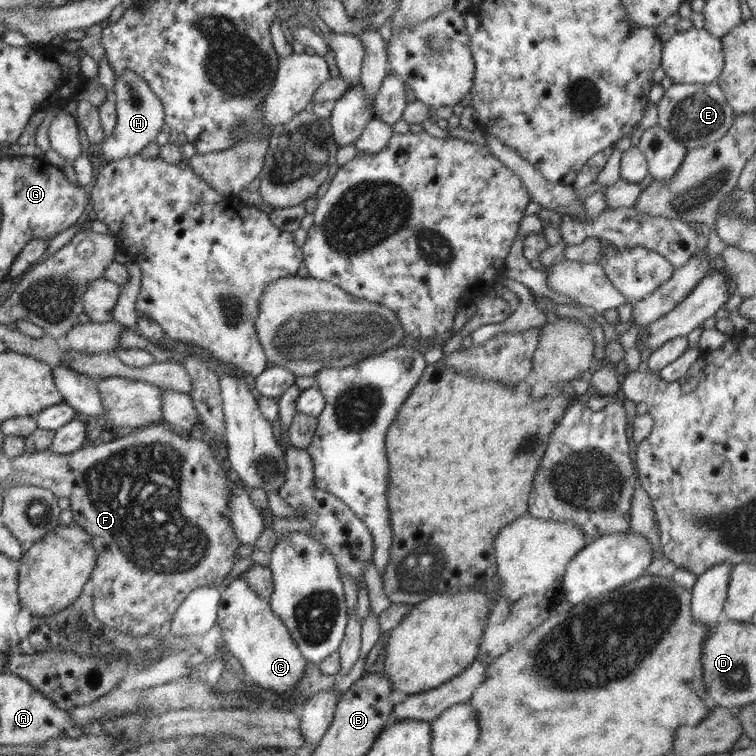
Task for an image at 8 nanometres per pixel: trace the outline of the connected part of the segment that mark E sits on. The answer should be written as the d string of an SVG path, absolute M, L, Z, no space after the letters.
M674 82L659 100L657 108L657 125L688 150L722 138L731 128L736 116L717 83Z

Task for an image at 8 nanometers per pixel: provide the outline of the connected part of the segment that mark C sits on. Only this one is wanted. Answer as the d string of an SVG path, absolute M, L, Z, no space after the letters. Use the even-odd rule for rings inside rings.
M240 576L226 588L221 588L221 594L217 623L222 629L227 650L240 661L246 676L258 687L278 694L296 690L294 687L304 676L308 661L298 650L283 620L271 610L268 600L258 597Z

